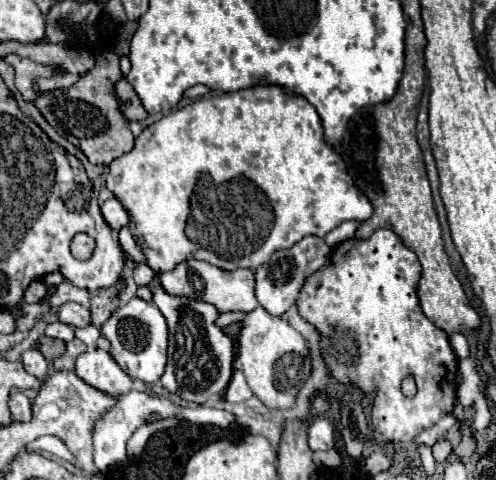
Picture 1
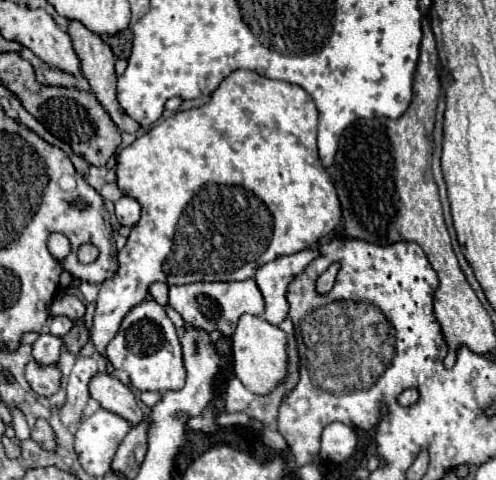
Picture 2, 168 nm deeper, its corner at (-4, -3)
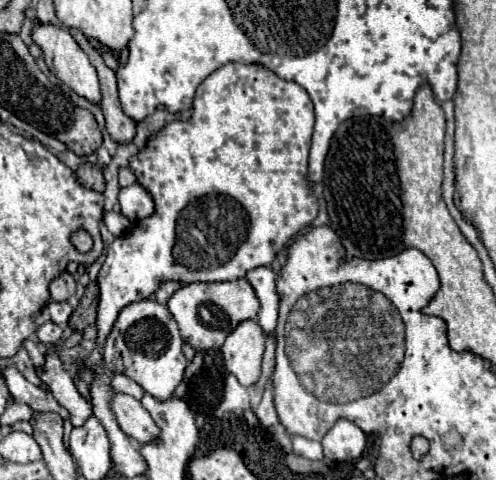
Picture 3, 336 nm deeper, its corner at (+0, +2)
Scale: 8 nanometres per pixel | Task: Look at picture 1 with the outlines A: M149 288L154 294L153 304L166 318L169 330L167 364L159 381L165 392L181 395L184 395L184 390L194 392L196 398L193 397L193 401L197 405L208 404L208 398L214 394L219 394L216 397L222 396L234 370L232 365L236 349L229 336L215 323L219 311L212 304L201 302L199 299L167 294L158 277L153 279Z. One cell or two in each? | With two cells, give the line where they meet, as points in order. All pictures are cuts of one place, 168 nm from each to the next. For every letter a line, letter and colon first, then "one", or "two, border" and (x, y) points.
A: one

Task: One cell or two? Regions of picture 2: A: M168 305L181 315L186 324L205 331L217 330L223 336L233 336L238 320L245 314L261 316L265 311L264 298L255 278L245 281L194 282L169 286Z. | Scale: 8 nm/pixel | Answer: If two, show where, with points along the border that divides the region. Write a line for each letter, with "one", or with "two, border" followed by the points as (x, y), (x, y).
A: one

